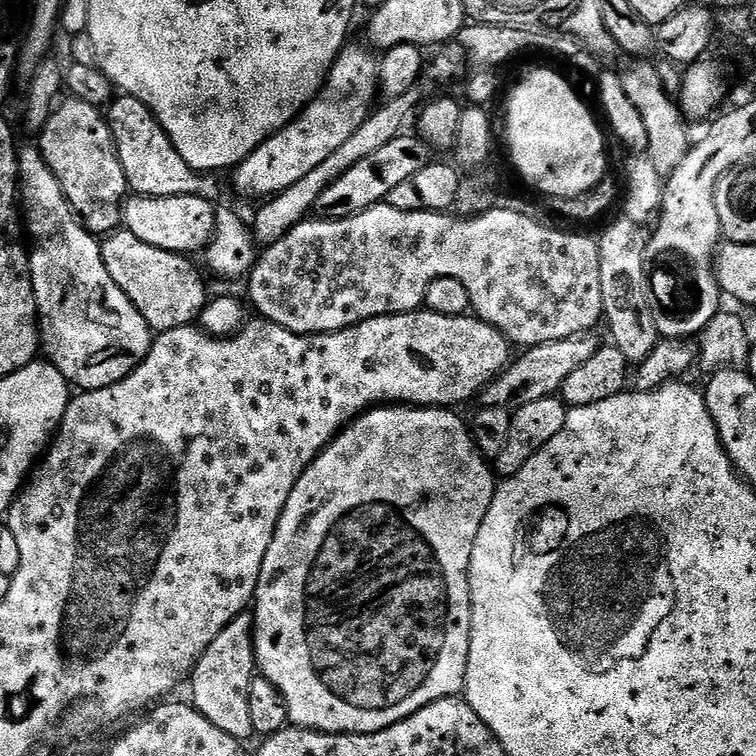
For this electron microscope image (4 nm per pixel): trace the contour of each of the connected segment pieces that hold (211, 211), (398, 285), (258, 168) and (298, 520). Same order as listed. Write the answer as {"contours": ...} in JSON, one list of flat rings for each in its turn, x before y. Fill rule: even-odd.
{"contours":[[[129,195,124,201,123,227,134,238,142,238,146,246,158,246,158,250,188,256,192,252,203,253,216,234,215,203,198,196,146,197]],[[387,202,383,204,375,204,370,210,362,210,362,214,354,214,354,218,342,218,341,220,322,220,319,218,305,218,298,226,294,226,288,231,284,237,278,242,267,245,257,255,256,262,252,266,251,272,248,273,246,277,246,283,248,283,248,296,247,299,250,301,252,299,251,307,257,308,259,315,263,319,274,322,278,326,282,326,286,330,291,332,297,332,298,334,318,334,319,332,337,332,343,328,349,328,354,326,358,322,366,322,370,318,378,318,379,316,397,316,403,312,415,312,417,309,423,305,424,299,426,298,426,290,430,286,430,282,434,282,439,276,442,278,458,278,458,282,462,282,462,286,466,286,466,294,470,294,470,302,472,303,471,311,475,315,479,316,480,319,486,321,490,326,494,326,498,331,500,331,503,336,506,337,513,345,519,346,521,349,527,350,538,346,542,342,558,342,562,338,570,338,574,334,582,334,583,332,591,332,597,326,596,323,601,323,602,317,604,315,604,307,602,306,602,269,599,266,600,262,600,246,595,239,592,240,588,236,579,236,576,232,559,232,556,228,547,228,544,224,539,224,532,216,527,216,524,212,515,212,512,208,504,208,505,206,497,206,491,208,489,212,481,212,479,216,473,216,471,218,465,218,455,214,449,214,448,212,407,212,406,210,398,210,394,206,390,206]],[[349,43,342,49,334,66,328,71,320,93,286,127,266,138,266,142,262,142,243,162,236,165,231,173,232,184,242,195,248,196,253,192,256,196,272,196,294,186,294,182,302,182,302,178,306,178,306,174,310,174,314,166,326,162,326,158,330,158,330,154,334,154,334,150,338,150,338,146,342,146,342,142,346,142,346,138,350,138,350,134,354,134,354,130,358,130,358,126,366,122,369,112,377,103,380,86,380,60,375,56,377,53,371,47,368,48]],[[377,406,357,416,340,435,332,439,332,443,320,453,320,457,298,478,294,490,290,490,290,498,286,498,286,506,280,515,274,538,270,542,270,550,266,550,266,558,262,562,262,574,258,578,258,586,254,597,254,611,252,612,252,641,256,651,256,666,259,675,265,676,278,690,282,690,282,698,286,698,286,710,289,721,297,728,309,728,315,732,345,732,346,734,375,734,402,722,408,716,413,716,418,710,430,706,439,700,456,698,463,693,466,666,470,654,470,630,472,629,472,599,468,585,468,571,470,570,470,554,474,550,474,538,478,538,478,530,482,526,482,518,486,518,486,510,490,510,490,502,496,493,497,477,491,463,476,448,472,441,472,433,466,420,455,416,455,411,446,408,433,408,431,406],[320,704,344,704,348,712,340,712,335,716,327,712]]]}

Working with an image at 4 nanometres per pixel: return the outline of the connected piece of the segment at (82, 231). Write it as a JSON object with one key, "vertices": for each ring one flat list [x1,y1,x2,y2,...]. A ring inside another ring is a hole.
{"vertices":[[21,147,20,183,18,196,22,201,22,216,26,221,26,232,36,239,30,248,32,258,32,281,34,282,34,298,40,322,43,355,63,374,69,385,77,389,93,392,99,388,110,386,122,378,126,378,138,367,152,349,154,333,148,327,146,318,138,314,138,310,126,298,126,294,110,278,110,270,106,270,106,262,102,244,93,233,89,232,76,212,70,206,66,194,62,194,62,186,58,178,46,166,44,155,39,147]]}

